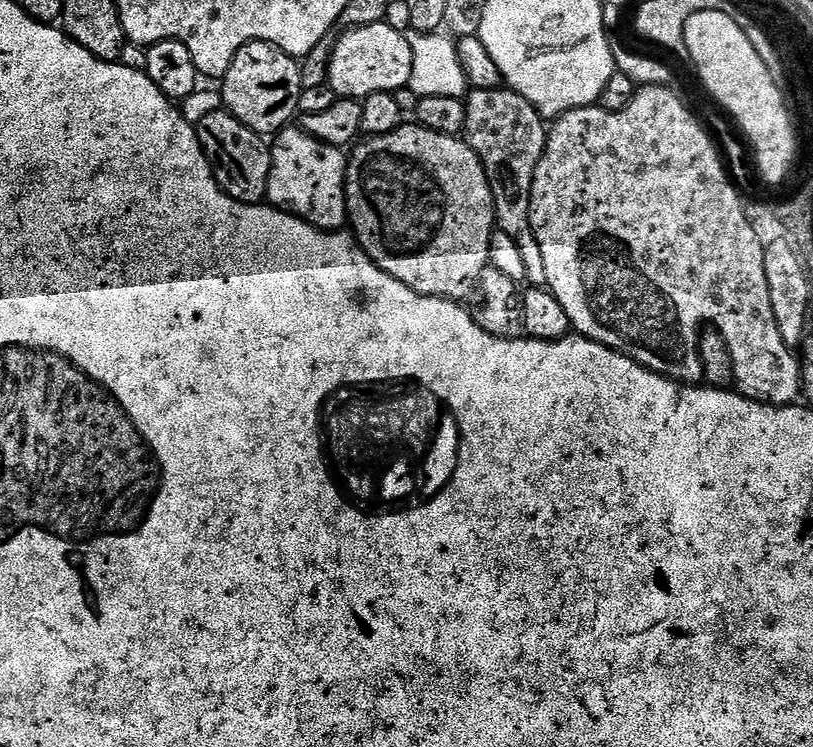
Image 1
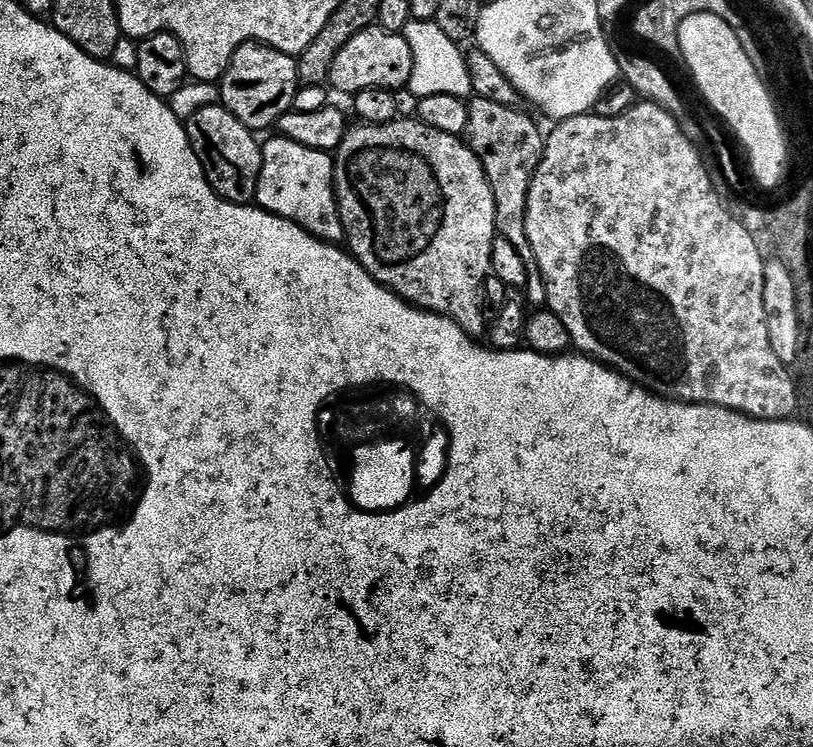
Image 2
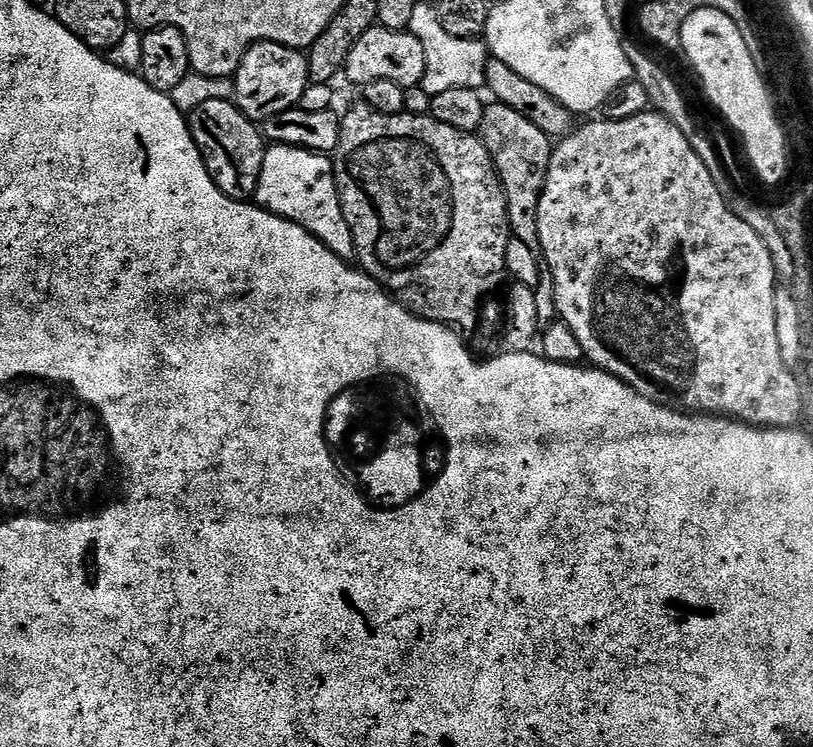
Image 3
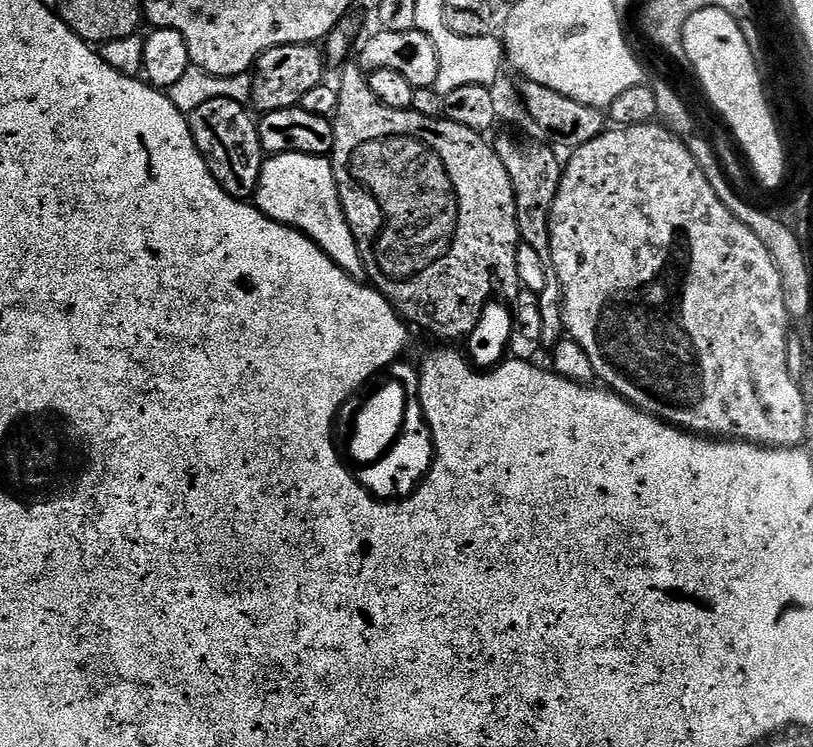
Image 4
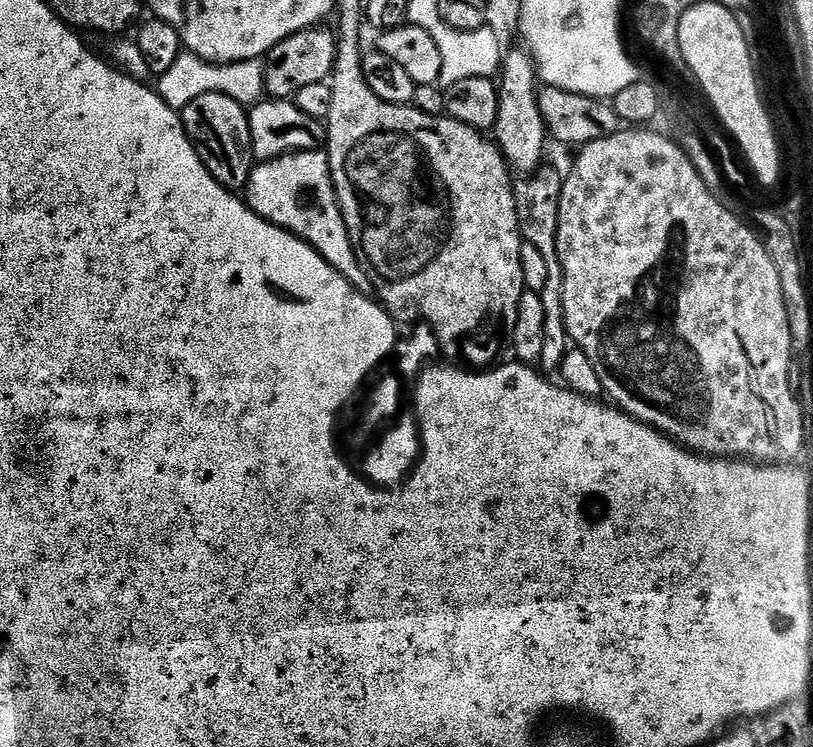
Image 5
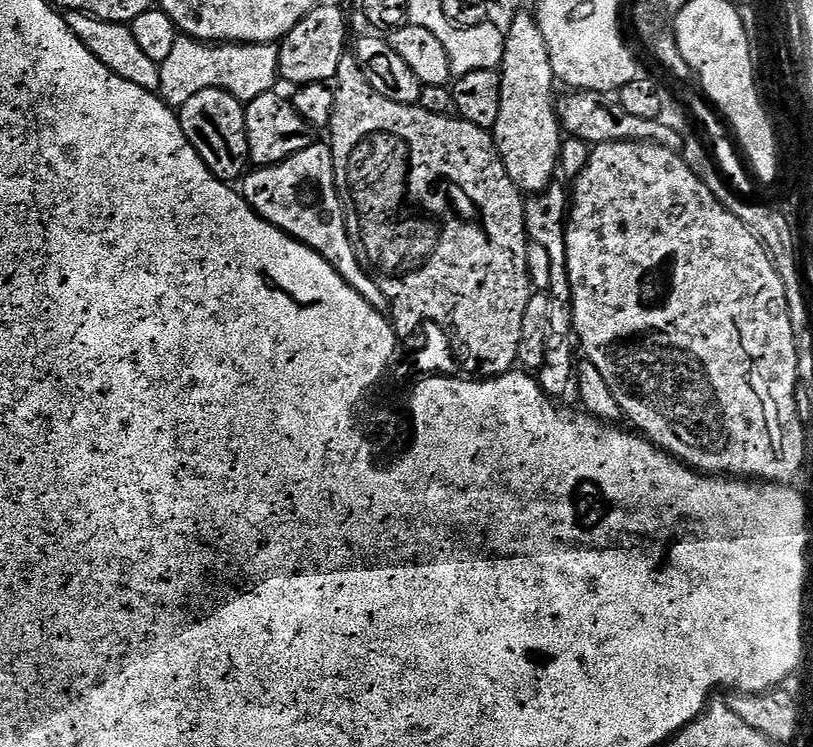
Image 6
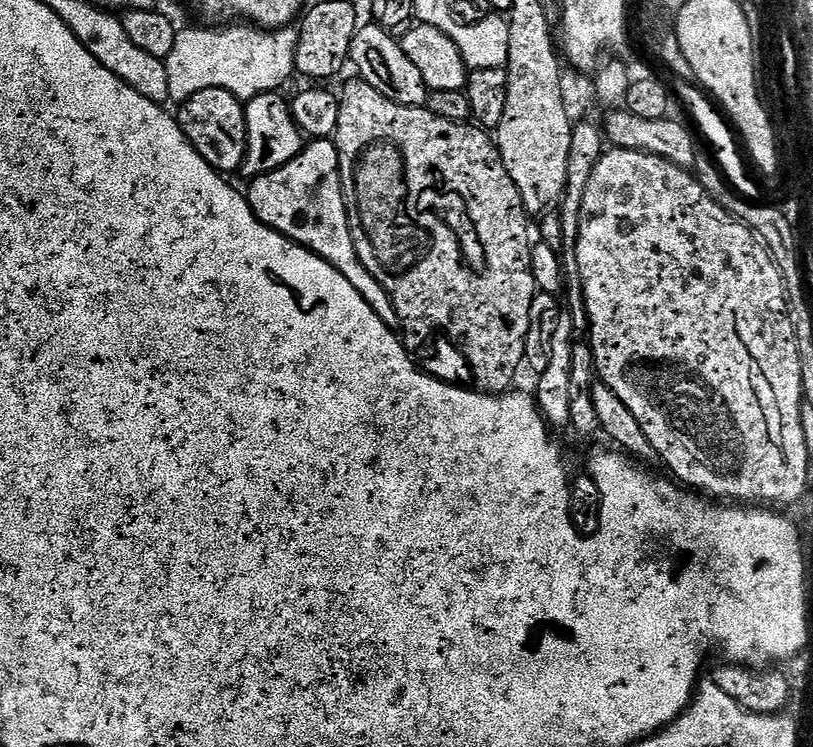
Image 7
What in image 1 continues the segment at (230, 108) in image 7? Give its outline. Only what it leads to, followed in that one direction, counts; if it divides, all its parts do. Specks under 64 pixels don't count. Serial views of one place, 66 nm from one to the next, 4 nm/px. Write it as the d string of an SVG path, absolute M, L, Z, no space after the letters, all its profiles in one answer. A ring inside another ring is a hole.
M227 110L207 114L194 127L204 157L208 159L208 165L222 191L240 204L261 203L268 194L268 175L272 165L272 153L265 137L238 122L238 118L234 118Z

